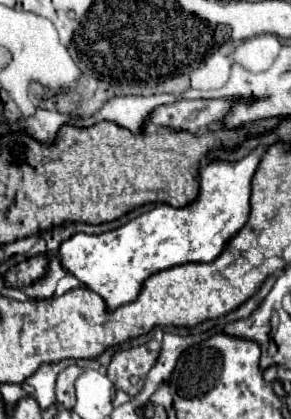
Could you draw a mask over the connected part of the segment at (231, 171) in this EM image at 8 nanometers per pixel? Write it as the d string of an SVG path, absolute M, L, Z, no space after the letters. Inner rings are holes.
M256 148L234 164L222 160L204 164L200 168L200 194L186 208L156 204L150 212L130 220L118 230L98 236L74 234L58 250L60 266L76 276L88 290L96 292L104 300L106 310L112 312L134 302L144 280L152 274L188 262L210 262L218 258L248 220L250 182L262 156L264 148Z

